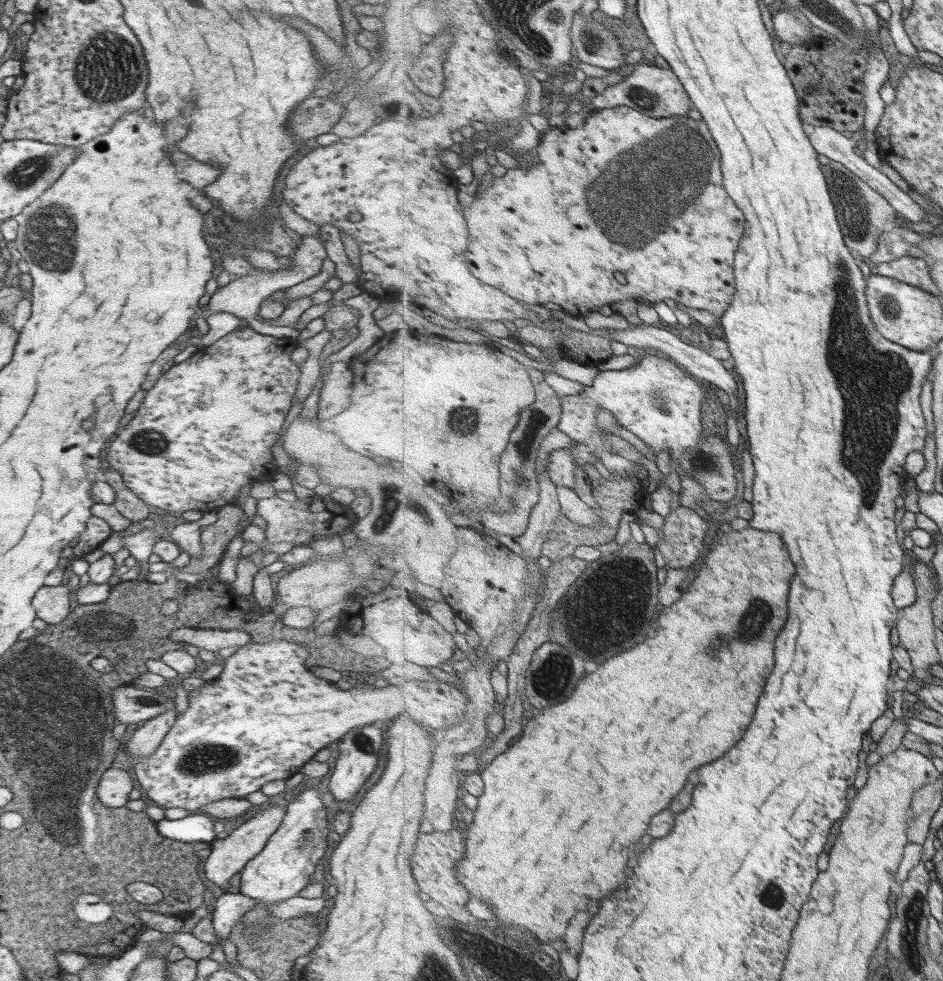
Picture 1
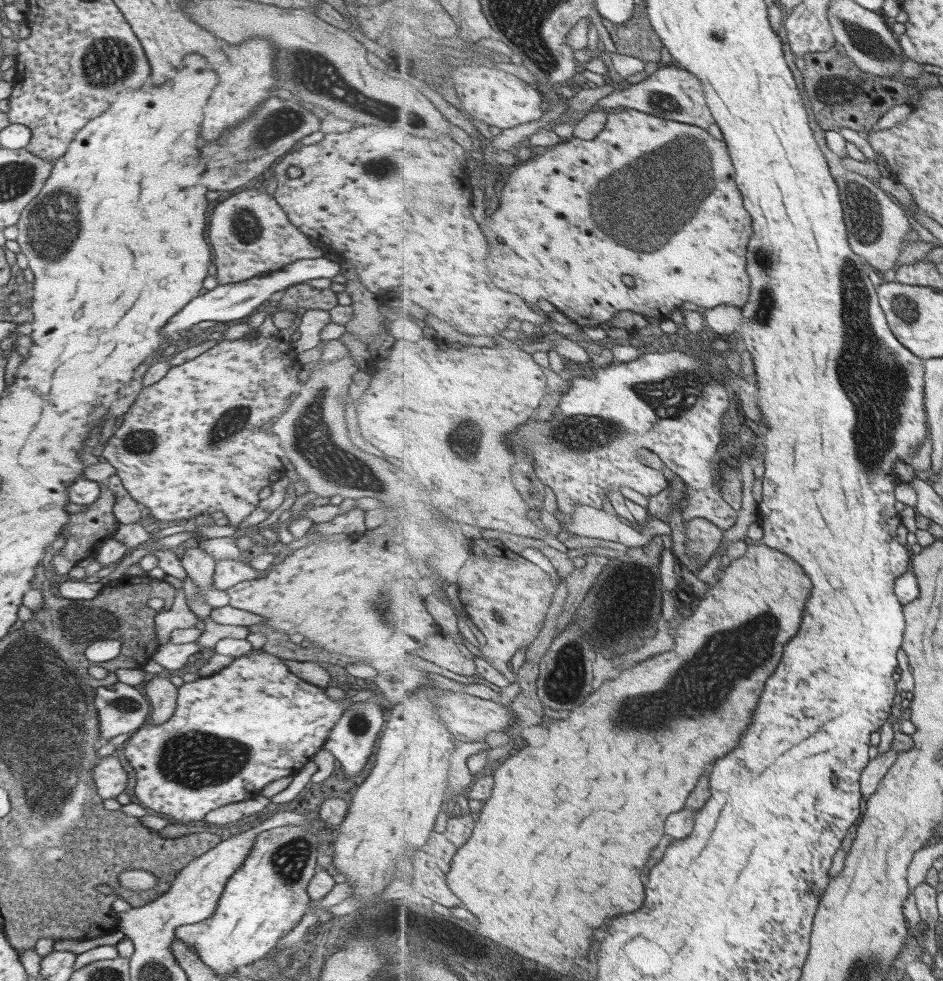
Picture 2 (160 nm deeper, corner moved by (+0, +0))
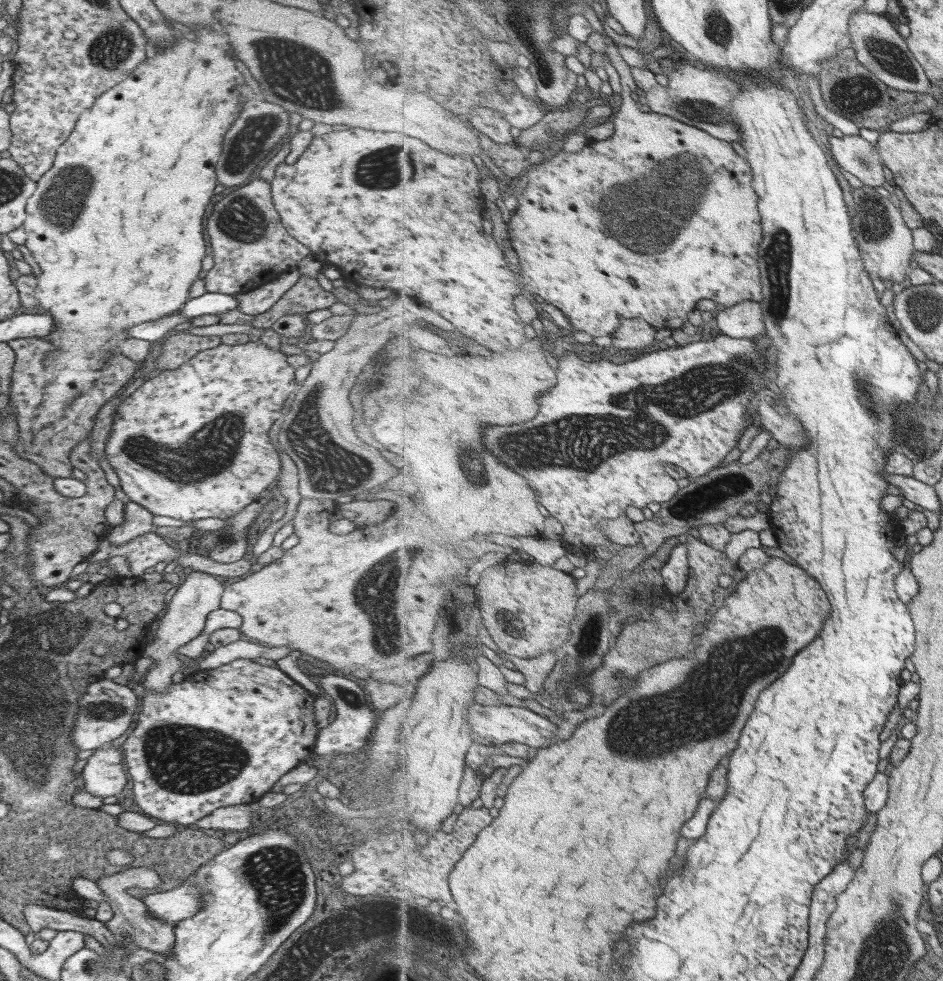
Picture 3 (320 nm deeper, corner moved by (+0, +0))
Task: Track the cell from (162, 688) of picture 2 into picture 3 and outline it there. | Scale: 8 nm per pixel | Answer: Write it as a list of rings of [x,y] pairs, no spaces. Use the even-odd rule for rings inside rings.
[[[187,569],[182,584],[176,589],[171,600],[169,600],[167,609],[159,617],[159,628],[157,628],[157,634],[154,635],[156,641],[153,641],[150,644],[151,646],[149,644],[143,645],[142,657],[153,661],[152,668],[141,679],[141,685],[145,689],[156,693],[164,693],[165,688],[172,683],[171,676],[175,672],[188,673],[187,670],[179,669],[181,662],[174,655],[175,651],[201,633],[207,614],[220,607],[222,592],[220,578],[205,572]]]

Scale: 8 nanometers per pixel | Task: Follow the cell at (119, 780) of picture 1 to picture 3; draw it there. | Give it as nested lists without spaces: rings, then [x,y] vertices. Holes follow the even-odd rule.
[[[110,745],[101,746],[87,758],[80,773],[81,786],[93,796],[117,796],[125,786],[122,753]]]

